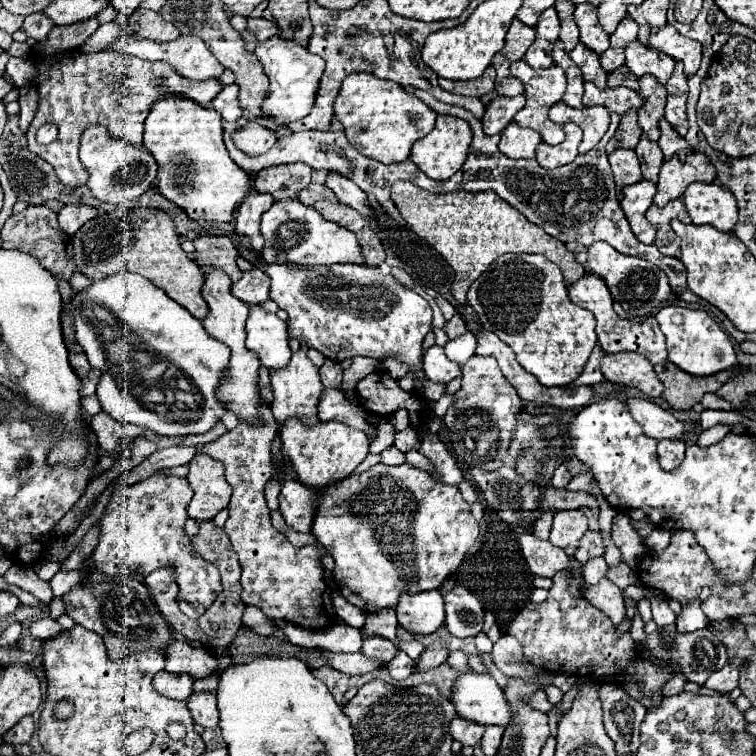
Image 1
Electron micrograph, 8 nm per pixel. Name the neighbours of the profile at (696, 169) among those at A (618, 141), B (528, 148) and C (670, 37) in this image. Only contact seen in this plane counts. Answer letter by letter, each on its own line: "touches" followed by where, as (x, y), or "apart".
A: apart
B: apart
C: apart

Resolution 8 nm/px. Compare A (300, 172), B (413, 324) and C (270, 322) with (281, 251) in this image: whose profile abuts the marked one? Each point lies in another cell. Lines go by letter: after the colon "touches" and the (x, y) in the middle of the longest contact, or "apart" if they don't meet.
A: touches (286, 198)
B: touches (310, 266)
C: apart

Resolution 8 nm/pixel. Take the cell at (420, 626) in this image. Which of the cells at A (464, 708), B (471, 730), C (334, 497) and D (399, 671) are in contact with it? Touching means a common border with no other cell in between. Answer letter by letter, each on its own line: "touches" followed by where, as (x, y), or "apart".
A: apart
B: apart
C: touches (413, 593)
D: apart

